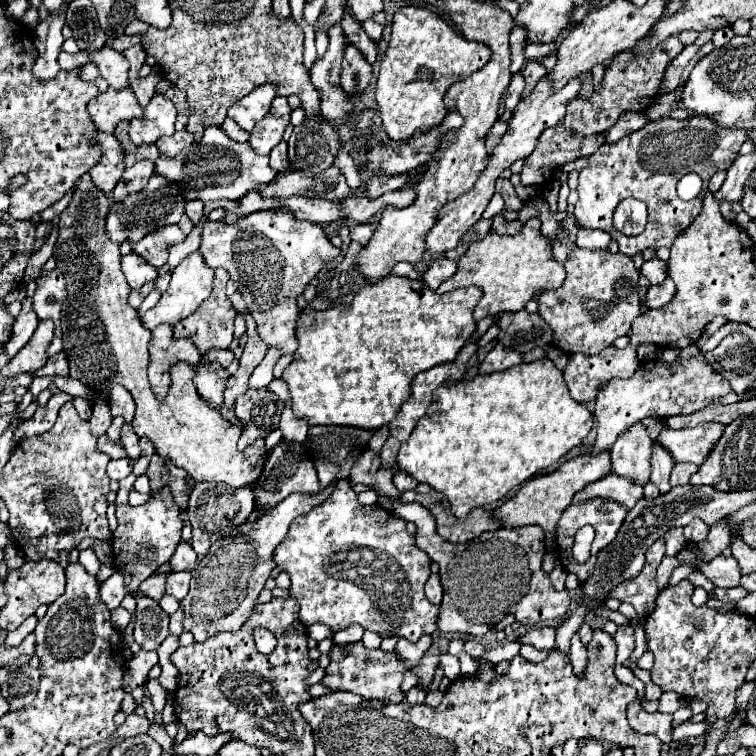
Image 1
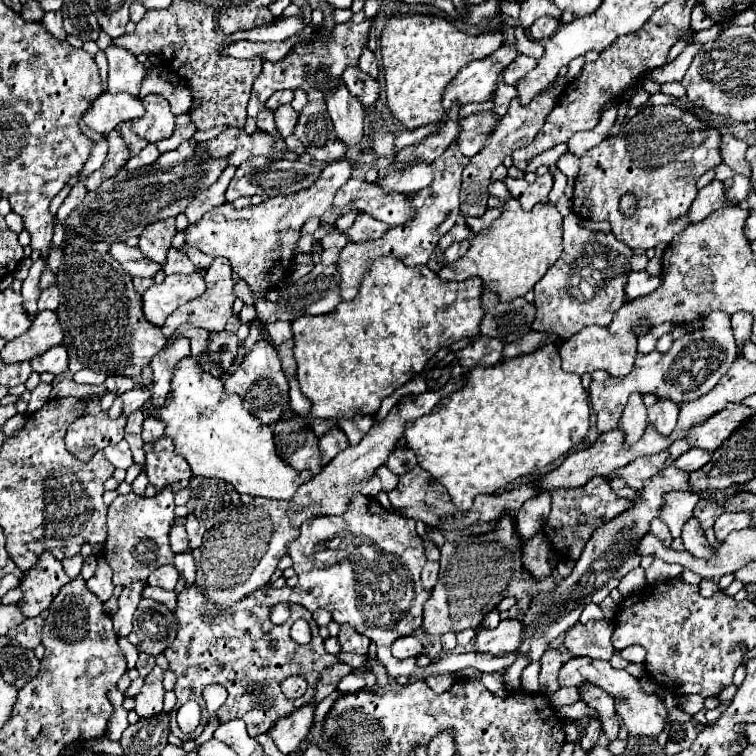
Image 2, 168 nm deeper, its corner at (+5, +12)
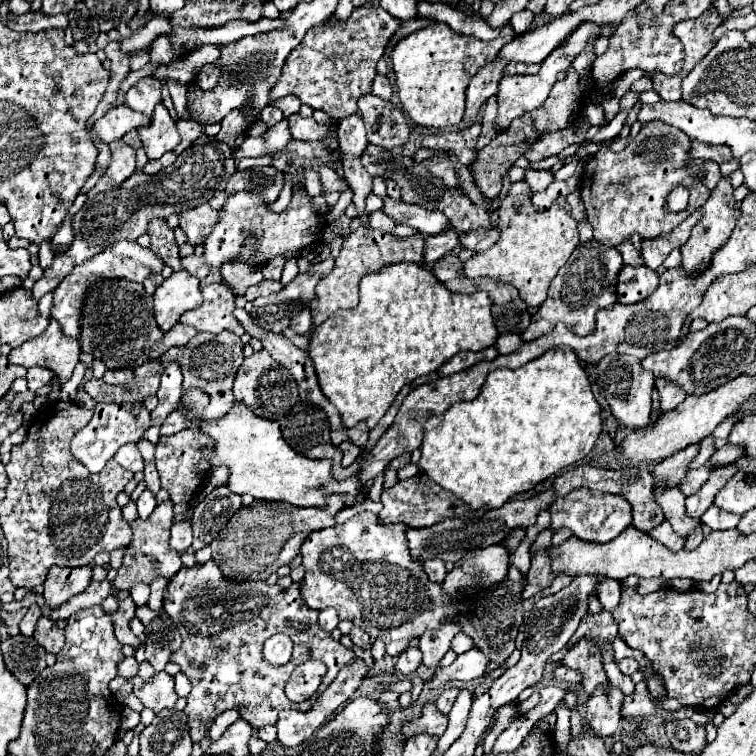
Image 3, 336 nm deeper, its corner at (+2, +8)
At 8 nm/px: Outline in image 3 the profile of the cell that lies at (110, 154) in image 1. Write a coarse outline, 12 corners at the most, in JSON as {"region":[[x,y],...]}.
{"region":[[123,140],[109,144],[113,160],[87,192],[93,198],[135,172],[135,150]]}

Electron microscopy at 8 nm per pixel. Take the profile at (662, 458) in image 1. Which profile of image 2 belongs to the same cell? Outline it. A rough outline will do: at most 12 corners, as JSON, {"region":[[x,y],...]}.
{"region":[[658,398],[648,420],[668,436],[678,418],[678,404]]}

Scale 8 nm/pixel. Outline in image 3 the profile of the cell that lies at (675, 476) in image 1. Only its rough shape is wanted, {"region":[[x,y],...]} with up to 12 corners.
{"region":[[731,444],[711,454],[713,468],[731,464],[743,456],[741,450]]}

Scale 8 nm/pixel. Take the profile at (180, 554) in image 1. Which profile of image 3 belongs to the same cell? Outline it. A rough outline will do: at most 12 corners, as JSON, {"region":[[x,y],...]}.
{"region":[[175,522],[171,546],[183,554],[191,548],[191,524]]}

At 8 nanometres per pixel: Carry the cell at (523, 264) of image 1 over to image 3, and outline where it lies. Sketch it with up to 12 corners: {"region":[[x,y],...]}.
{"region":[[523,182],[501,200],[499,240],[467,278],[513,284],[543,304],[579,244],[566,199],[535,212]]}

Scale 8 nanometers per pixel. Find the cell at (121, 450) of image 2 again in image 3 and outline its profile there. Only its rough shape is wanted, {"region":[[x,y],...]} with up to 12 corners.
{"region":[[125,444],[113,460],[131,472],[143,470],[135,444]]}

